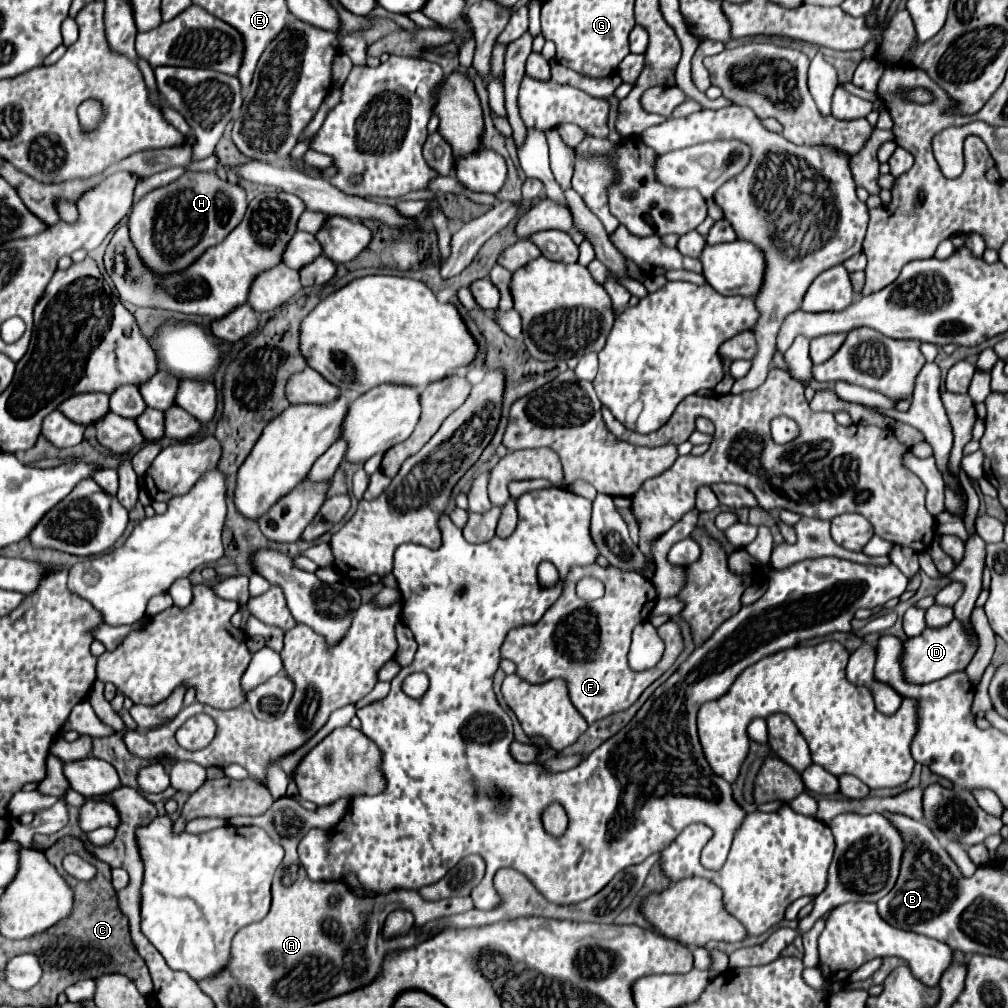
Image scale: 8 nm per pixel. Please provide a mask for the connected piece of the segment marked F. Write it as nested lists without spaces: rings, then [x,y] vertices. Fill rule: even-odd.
[[[600,564],[572,566],[562,594],[564,596],[556,600],[556,604],[542,616],[538,624],[516,628],[506,636],[502,644],[502,658],[512,660],[518,666],[516,674],[526,682],[542,684],[554,678],[562,678],[566,682],[572,704],[588,724],[632,706],[640,694],[654,680],[658,680],[684,650],[680,626],[676,622],[664,624],[660,626],[660,636],[666,644],[666,650],[660,664],[644,672],[630,670],[626,654],[630,648],[632,630],[650,616],[656,604],[656,592],[648,590],[648,596],[640,596],[640,574],[620,572],[612,566],[602,568]],[[584,576],[596,576],[606,584],[606,594],[590,604],[576,596],[576,582]],[[588,610],[592,616],[596,616],[600,634],[588,634]]]

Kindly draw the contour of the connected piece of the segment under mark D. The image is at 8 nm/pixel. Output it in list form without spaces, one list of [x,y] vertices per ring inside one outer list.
[[[952,620],[948,626],[938,630],[924,630],[916,638],[908,638],[904,642],[904,660],[900,660],[904,668],[904,678],[908,684],[928,684],[934,680],[940,680],[952,672],[960,672],[968,666],[974,652],[978,648],[978,642],[972,644],[968,638],[968,632],[958,620]]]

